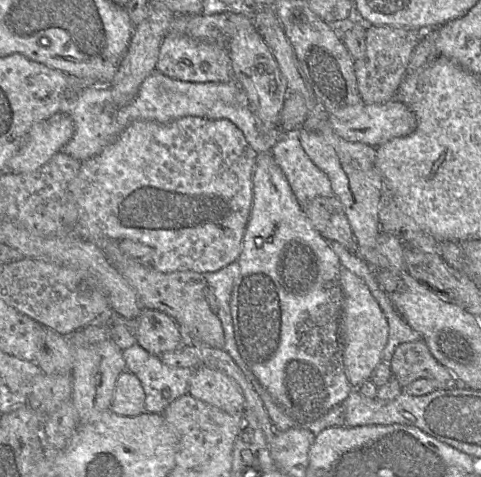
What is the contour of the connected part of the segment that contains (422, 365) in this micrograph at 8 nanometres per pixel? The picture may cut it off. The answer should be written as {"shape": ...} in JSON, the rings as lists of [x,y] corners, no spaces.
{"shape":[[[422,339],[399,345],[390,368],[392,377],[403,389],[421,378],[433,380],[438,389],[465,387],[450,370],[435,359]]]}

